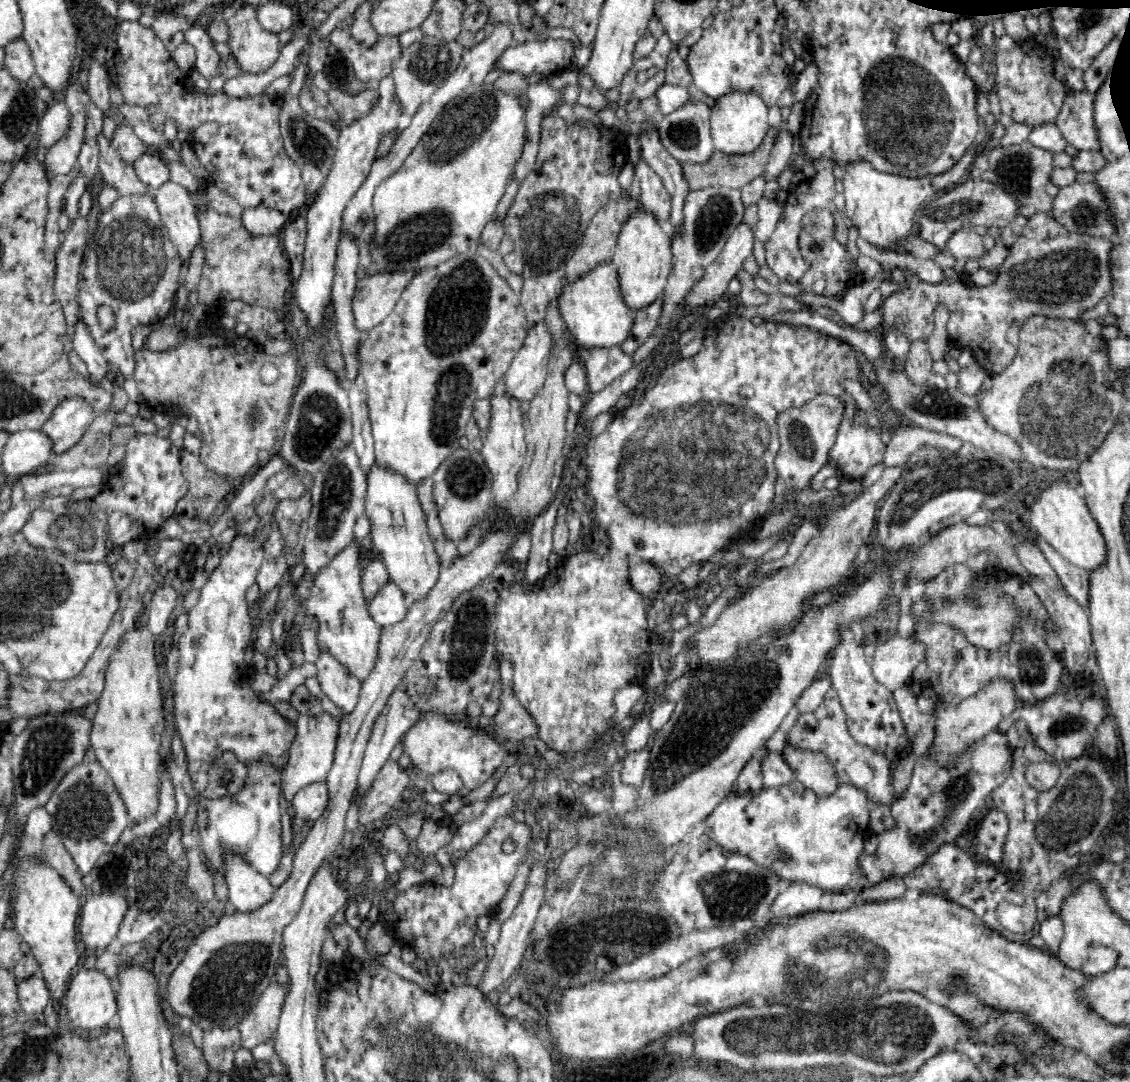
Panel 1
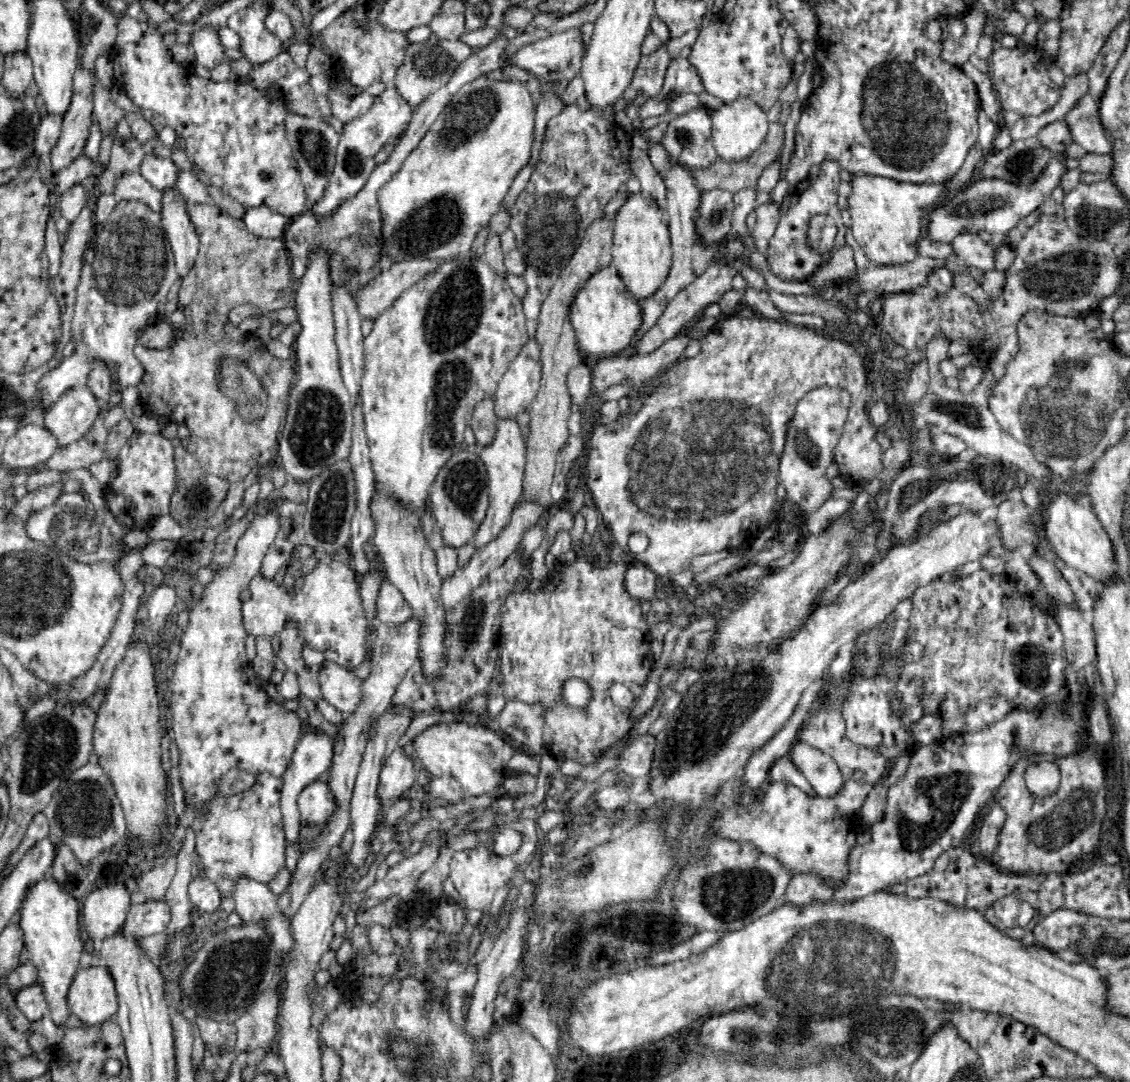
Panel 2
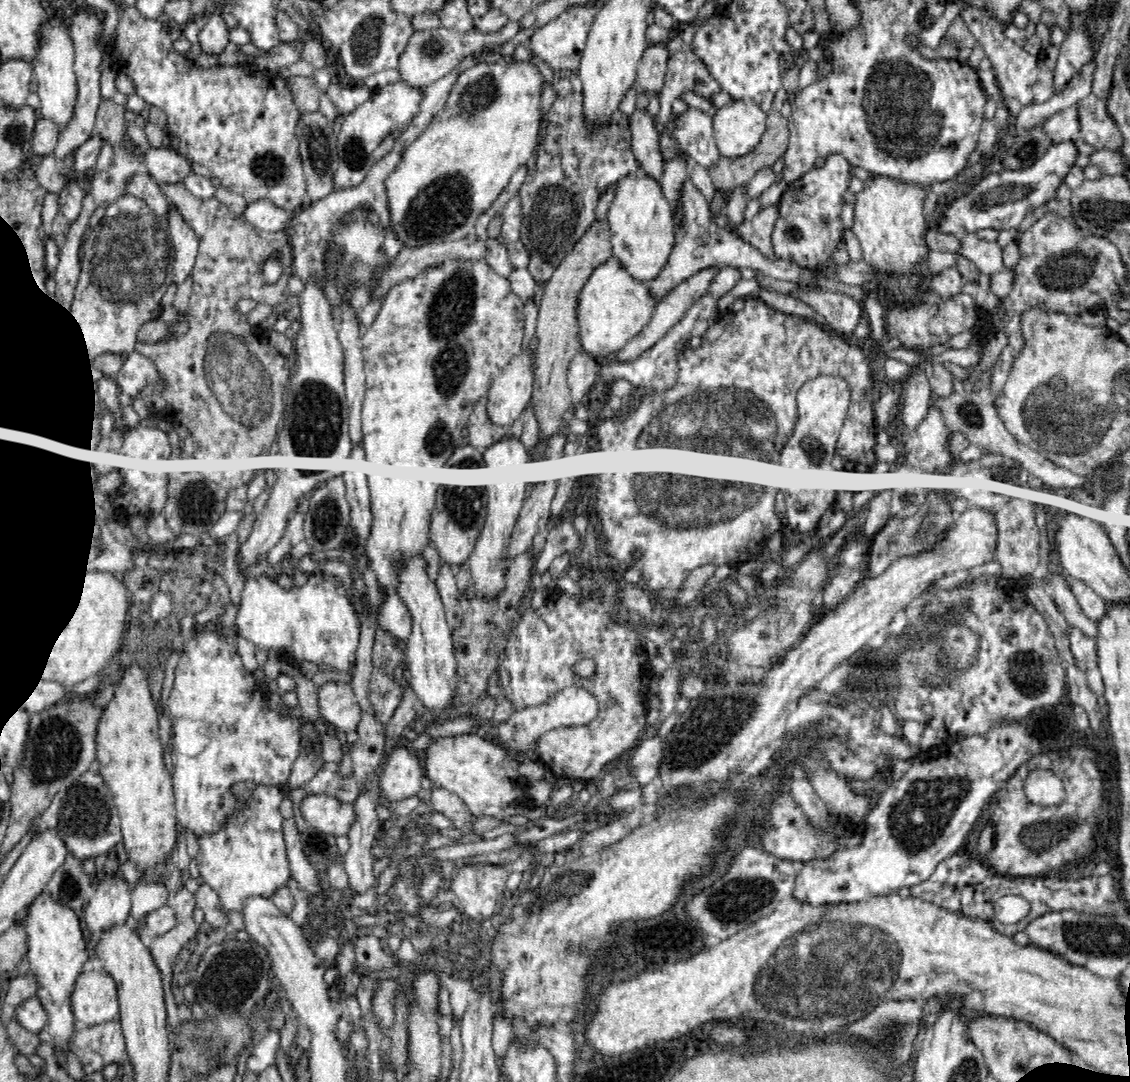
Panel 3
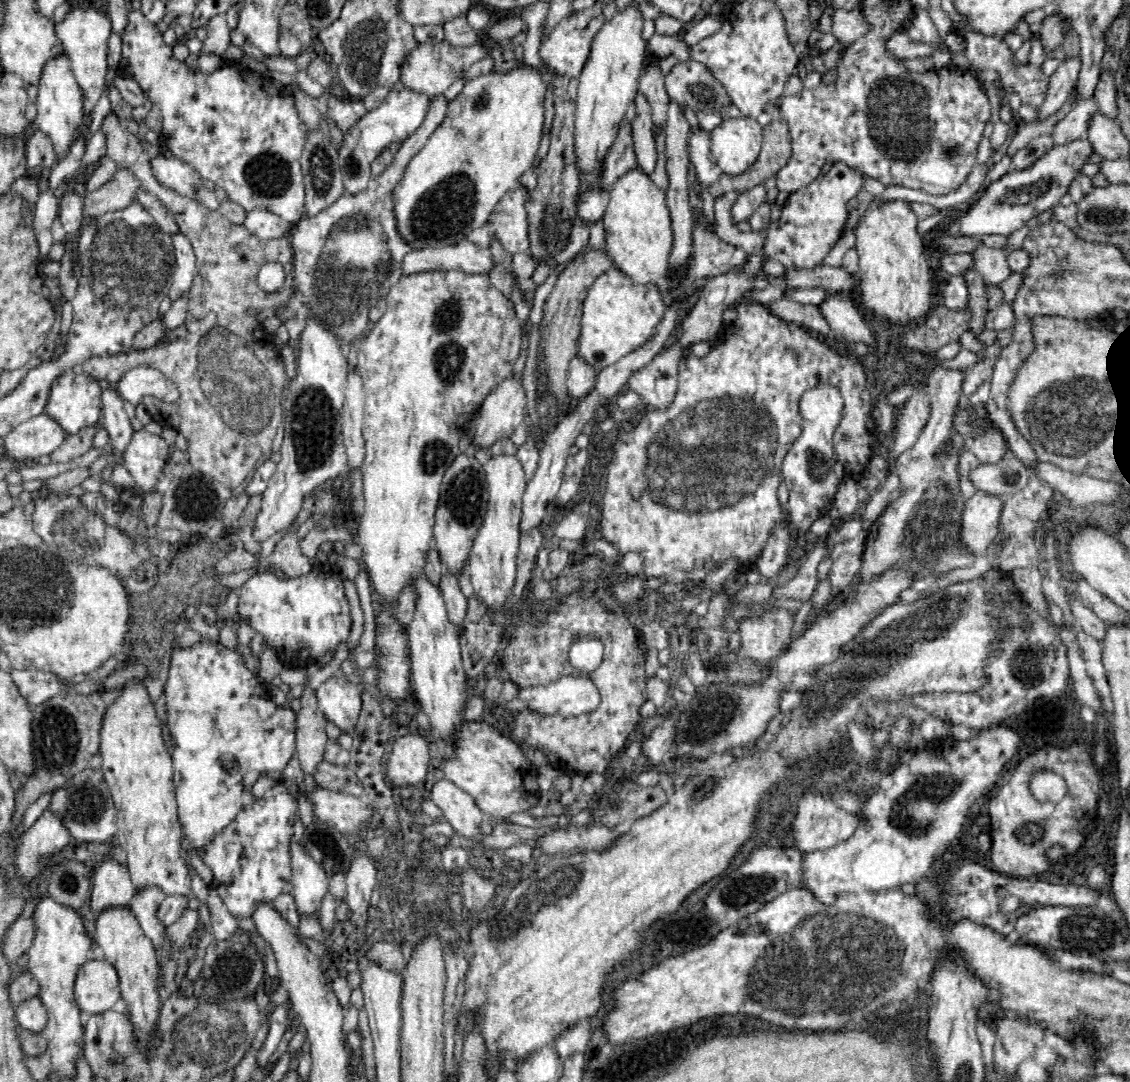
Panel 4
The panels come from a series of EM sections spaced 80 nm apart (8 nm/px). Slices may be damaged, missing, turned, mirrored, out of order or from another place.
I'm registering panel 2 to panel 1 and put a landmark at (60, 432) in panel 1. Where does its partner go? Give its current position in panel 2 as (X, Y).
(60, 432)

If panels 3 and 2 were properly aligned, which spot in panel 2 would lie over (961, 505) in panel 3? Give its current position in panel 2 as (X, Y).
(961, 500)

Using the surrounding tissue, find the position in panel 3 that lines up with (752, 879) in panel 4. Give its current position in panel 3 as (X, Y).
(751, 886)

